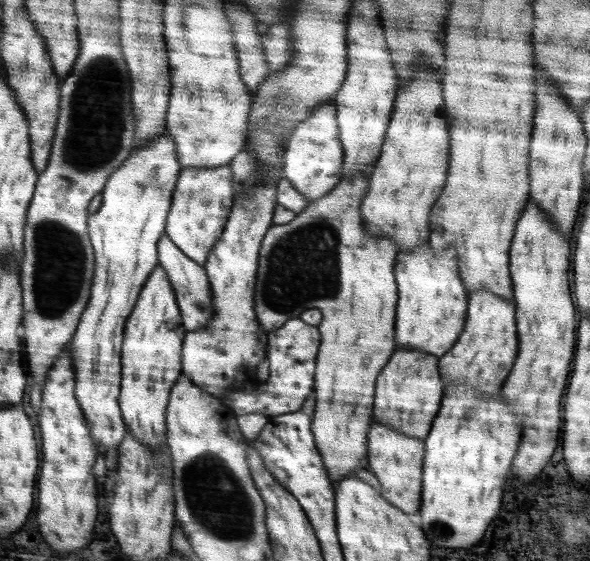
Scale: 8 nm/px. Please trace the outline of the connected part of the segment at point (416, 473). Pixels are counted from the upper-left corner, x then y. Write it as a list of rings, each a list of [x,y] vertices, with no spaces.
[[[376,421],[372,422],[369,434],[367,470],[382,487],[384,497],[390,504],[397,505],[402,512],[409,513],[410,516],[416,516],[420,511],[424,493],[425,439],[408,436]]]

